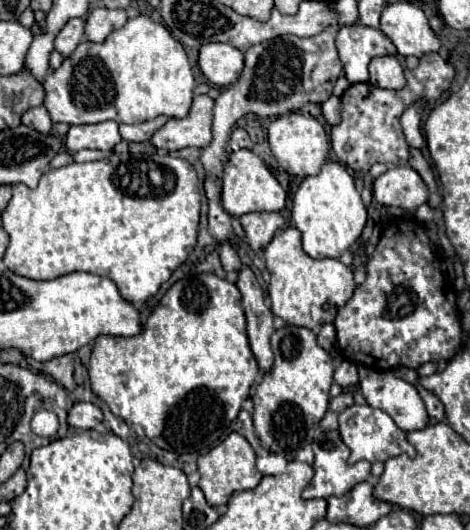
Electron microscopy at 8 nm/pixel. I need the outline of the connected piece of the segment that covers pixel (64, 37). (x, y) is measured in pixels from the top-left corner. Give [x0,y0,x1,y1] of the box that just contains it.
[55,19,83,57]

